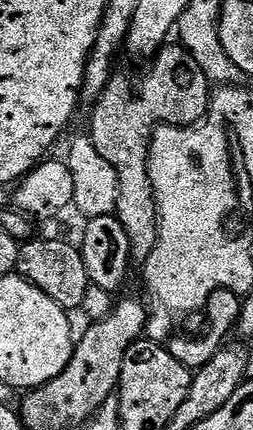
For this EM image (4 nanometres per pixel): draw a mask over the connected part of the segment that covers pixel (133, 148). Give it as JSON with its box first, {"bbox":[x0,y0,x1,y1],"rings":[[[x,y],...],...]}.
{"bbox":[91,43,213,263],"rings":[[[168,43],[155,54],[150,62],[151,70],[144,75],[143,81],[135,73],[112,72],[109,83],[103,94],[95,100],[91,113],[91,147],[95,154],[115,172],[115,211],[121,227],[125,227],[125,235],[129,235],[131,260],[143,263],[157,247],[159,238],[159,212],[155,202],[155,192],[151,183],[151,136],[160,125],[196,125],[207,114],[211,106],[213,85],[207,81],[204,71],[196,60],[179,43]]]}

